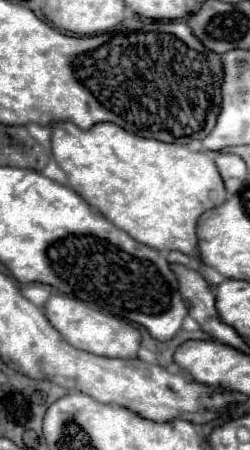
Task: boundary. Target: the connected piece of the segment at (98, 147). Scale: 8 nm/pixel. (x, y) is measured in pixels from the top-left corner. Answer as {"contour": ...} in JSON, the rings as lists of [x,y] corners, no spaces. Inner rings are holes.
{"contour":[[[61,121],[61,123],[55,123],[51,127],[51,153],[53,153],[53,159],[57,161],[57,165],[67,173],[69,177],[69,185],[71,189],[81,195],[93,209],[97,209],[101,215],[105,215],[113,225],[117,225],[119,229],[127,231],[135,241],[143,243],[143,245],[149,245],[153,249],[159,249],[159,251],[171,251],[171,249],[179,249],[183,253],[197,253],[197,235],[195,235],[195,227],[197,227],[197,215],[201,215],[201,211],[207,211],[209,207],[217,207],[217,203],[223,203],[225,197],[227,197],[227,191],[225,191],[225,185],[221,181],[221,175],[217,171],[217,167],[213,169],[213,159],[211,155],[207,153],[195,153],[191,149],[187,149],[185,145],[179,145],[179,143],[163,143],[163,141],[157,141],[157,139],[145,139],[145,137],[139,137],[139,135],[133,135],[129,131],[125,131],[123,127],[115,125],[115,123],[95,123],[91,129],[83,131],[79,129],[77,125],[69,123],[69,121]]]}

